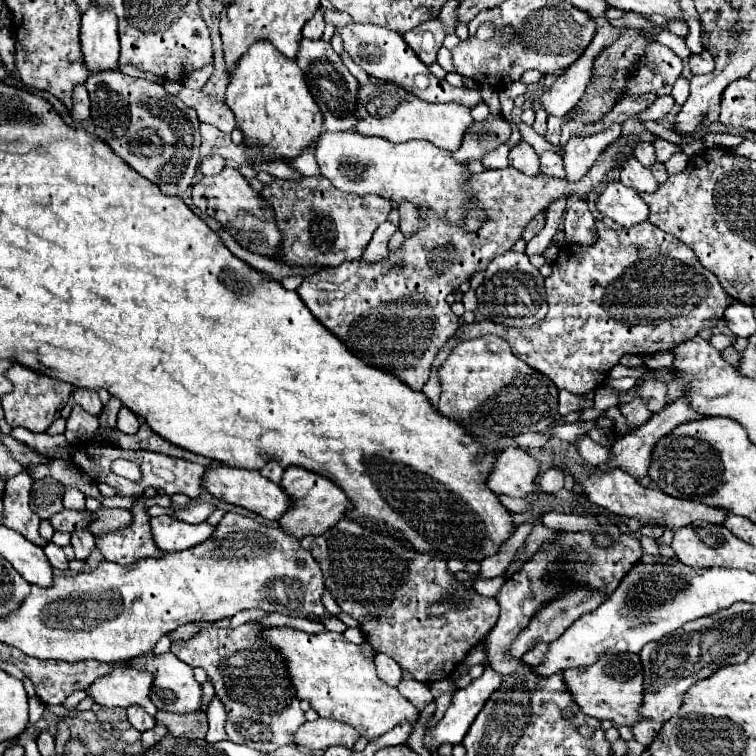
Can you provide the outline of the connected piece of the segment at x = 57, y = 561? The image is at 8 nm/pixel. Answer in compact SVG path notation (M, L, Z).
M49 542L43 550L45 550L45 556L49 558L49 562L51 562L51 566L53 566L53 568L59 568L59 570L69 570L69 560L67 560L67 556L65 556L63 548L59 548L57 544Z

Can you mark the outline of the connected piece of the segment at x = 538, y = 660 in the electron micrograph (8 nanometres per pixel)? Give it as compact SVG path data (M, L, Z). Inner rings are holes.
M537 644L537 646L531 648L521 660L527 662L529 666L539 666L539 664L543 664L543 658L545 658L545 654L547 654L547 648L549 648L549 644Z

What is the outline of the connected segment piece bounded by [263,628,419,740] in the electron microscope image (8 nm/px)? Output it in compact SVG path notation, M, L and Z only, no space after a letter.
M267 628L263 638L281 650L283 658L287 660L293 686L297 688L297 696L307 700L311 708L319 712L319 716L351 724L369 740L403 722L415 724L419 720L419 710L415 710L415 706L407 702L397 688L379 680L371 658L363 654L361 646L347 642L343 634L307 634L295 628Z

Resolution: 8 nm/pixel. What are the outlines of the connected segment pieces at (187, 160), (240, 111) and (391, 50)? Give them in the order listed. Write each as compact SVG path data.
M121 70L91 72L85 82L91 96L95 134L103 138L133 170L159 186L163 194L183 196L193 182L199 160L199 120L193 108L169 96L161 84L125 76Z
M267 40L255 42L235 64L235 72L229 78L227 106L233 110L237 118L237 126L243 130L245 144L261 144L265 154L255 154L247 150L249 162L251 160L287 160L299 156L301 150L305 150L311 140L319 138L323 132L323 116L309 94L309 88L305 84L303 72L299 70L295 60L285 58L275 50L275 46Z
M351 22L351 26L337 28L337 32L343 40L347 54L369 76L399 84L399 86L407 88L409 92L413 92L415 96L419 96L421 100L427 100L427 102L457 102L457 104L467 106L467 108L483 104L483 98L481 98L477 88L473 88L473 90L471 88L453 88L445 80L435 78L429 72L429 68L417 58L417 54L403 42L401 34L395 32L395 30L387 30L387 28L375 26L375 24L355 24L355 22Z

